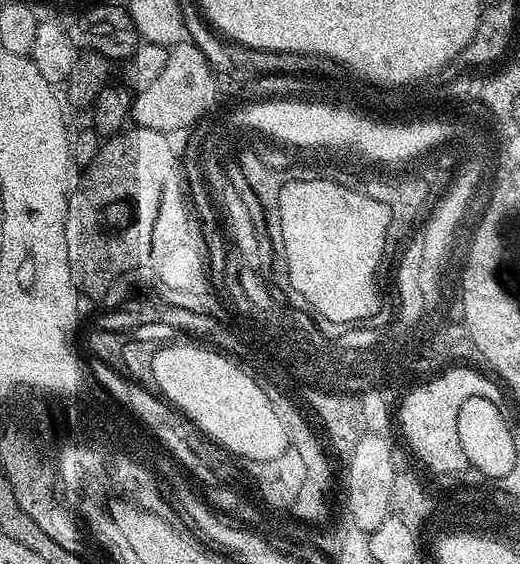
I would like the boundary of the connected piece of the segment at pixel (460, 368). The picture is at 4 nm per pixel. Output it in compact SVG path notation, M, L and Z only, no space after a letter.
M461 364L449 367L421 383L416 393L404 401L408 409L404 409L404 428L398 431L399 436L412 448L411 456L422 459L433 470L462 472L466 455L462 451L462 439L458 439L458 411L462 411L462 403L466 399L491 397L496 388L496 384L479 369Z

